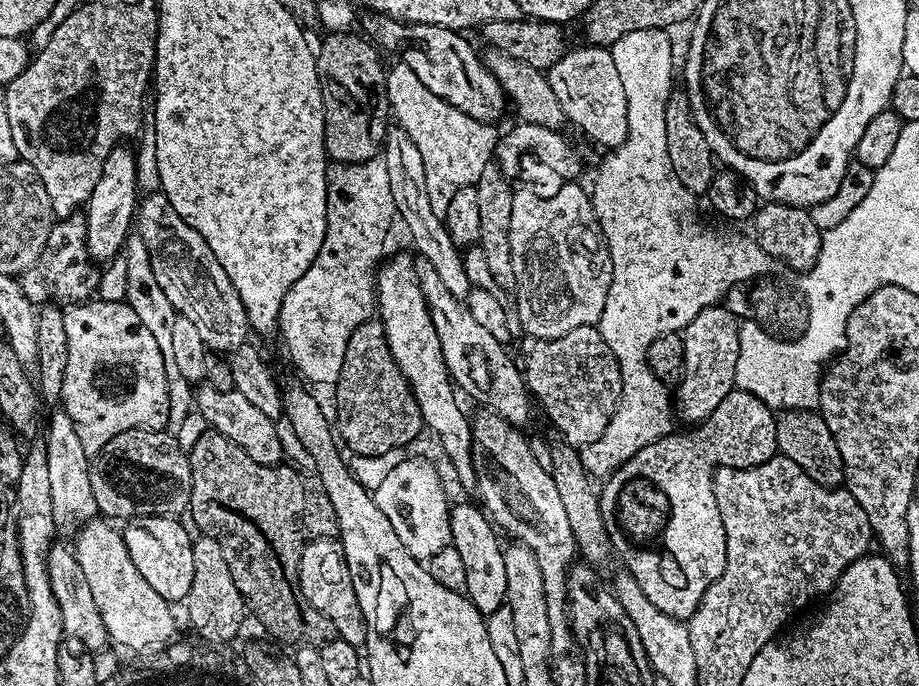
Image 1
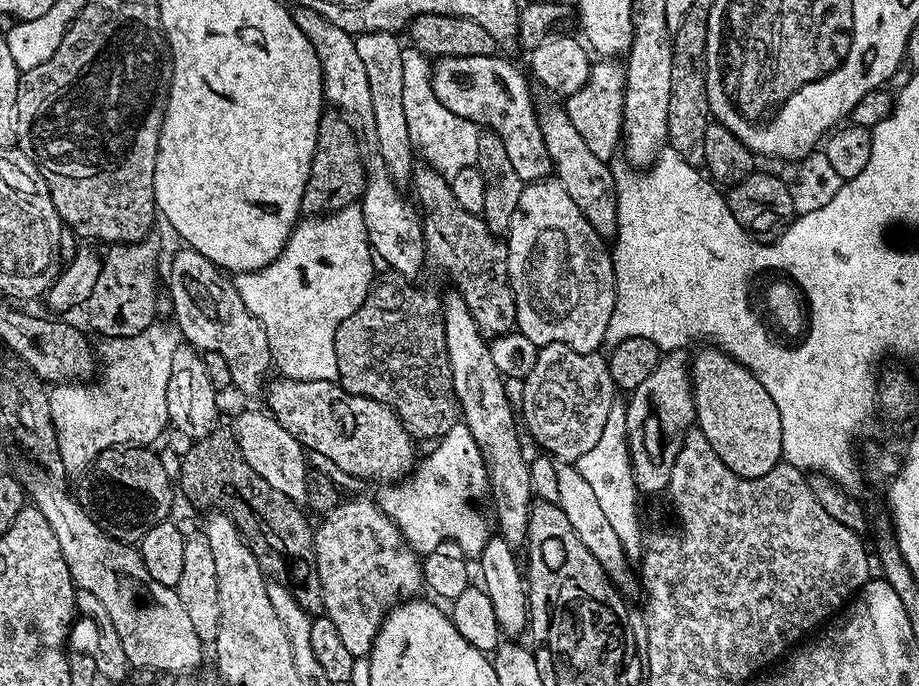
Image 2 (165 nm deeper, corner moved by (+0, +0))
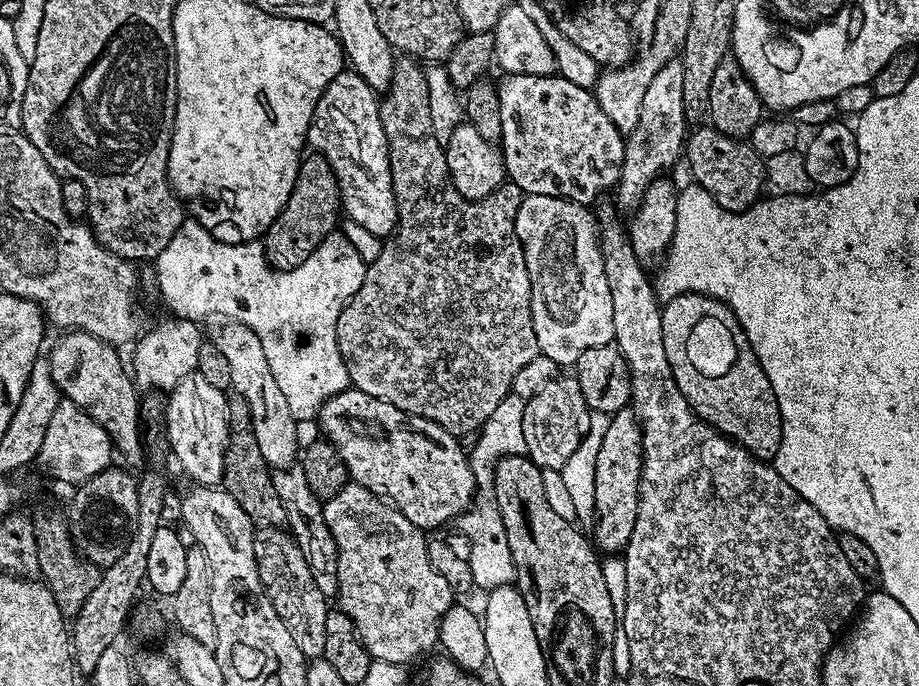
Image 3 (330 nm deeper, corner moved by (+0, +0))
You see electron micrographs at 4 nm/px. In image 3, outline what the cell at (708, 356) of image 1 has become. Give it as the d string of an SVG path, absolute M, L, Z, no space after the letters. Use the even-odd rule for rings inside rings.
M627 407L611 413L606 435L602 439L602 446L599 447L594 473L594 502L596 503L594 544L601 553L623 553L630 542L630 534L634 534L643 465L642 434L635 411Z

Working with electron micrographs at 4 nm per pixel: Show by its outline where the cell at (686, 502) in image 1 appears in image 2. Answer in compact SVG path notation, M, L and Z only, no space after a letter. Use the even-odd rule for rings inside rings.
M704 346L697 356L690 360L690 379L692 382L692 397L696 403L696 424L698 431L706 434L706 442L714 446L718 458L726 462L726 466L737 470L750 470L752 476L761 476L774 466L781 463L782 450L782 418L778 418L778 406L774 406L774 398L762 382L746 366L742 366L727 352L721 352L715 346Z

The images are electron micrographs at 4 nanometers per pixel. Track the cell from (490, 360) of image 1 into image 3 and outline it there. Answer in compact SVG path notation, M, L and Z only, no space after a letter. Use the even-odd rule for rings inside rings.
M351 70L339 72L330 82L330 86L326 86L312 115L306 144L313 153L324 156L326 162L330 162L340 187L343 215L365 230L370 230L370 234L381 238L391 237L396 230L396 223L400 221L400 215L390 174L388 143L380 117L380 100L377 92L358 73Z

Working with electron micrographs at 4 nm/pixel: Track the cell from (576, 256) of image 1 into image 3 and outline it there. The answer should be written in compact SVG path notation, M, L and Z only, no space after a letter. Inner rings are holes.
M525 195L516 215L516 233L526 258L526 270L530 274L530 310L534 318L534 334L538 338L540 355L550 358L557 366L572 366L586 350L613 343L614 305L610 303L606 266L602 266L600 234L595 215L585 205L557 196Z

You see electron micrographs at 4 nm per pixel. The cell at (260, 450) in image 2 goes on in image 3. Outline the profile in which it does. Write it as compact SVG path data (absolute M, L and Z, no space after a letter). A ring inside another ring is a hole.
M300 470L273 471L272 481L274 490L278 490L278 498L282 498L282 510L286 510L287 531L291 532L298 542L306 558L306 566L310 566L314 583L318 585L318 590L324 597L335 597L338 590L338 550L330 534L330 526L326 526L322 501L311 493L310 485Z

